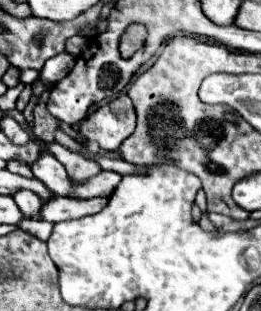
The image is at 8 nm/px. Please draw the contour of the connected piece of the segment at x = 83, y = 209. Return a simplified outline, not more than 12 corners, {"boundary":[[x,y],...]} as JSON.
{"boundary":[[54,197],[40,219],[58,223],[98,213],[106,199]]}

